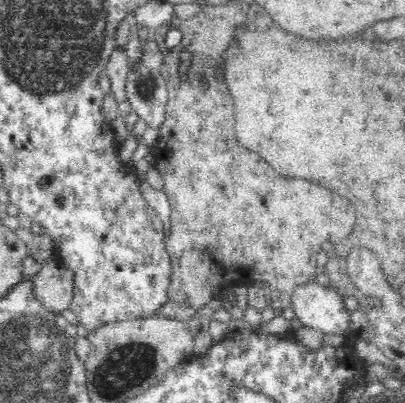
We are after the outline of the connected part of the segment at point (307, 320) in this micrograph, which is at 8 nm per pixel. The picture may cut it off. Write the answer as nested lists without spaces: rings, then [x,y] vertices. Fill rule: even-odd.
[[[314,280],[297,286],[289,298],[288,305],[294,309],[294,314],[302,322],[302,326],[316,328],[326,335],[343,334],[348,329],[351,315],[343,298],[344,296],[336,292],[331,285],[321,285]]]

